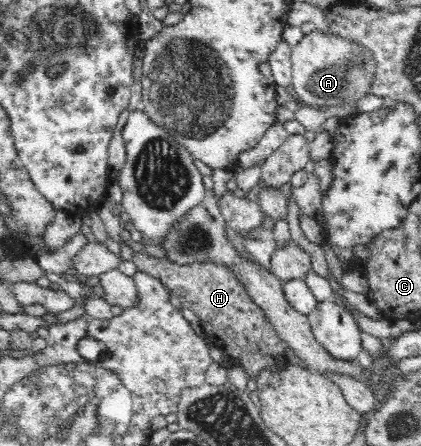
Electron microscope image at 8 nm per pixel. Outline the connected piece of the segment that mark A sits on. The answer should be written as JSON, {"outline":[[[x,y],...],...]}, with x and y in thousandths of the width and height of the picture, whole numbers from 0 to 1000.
{"outline":[[[743,67],[722,78],[705,103],[694,105],[694,182],[701,211],[722,238],[798,238],[812,229],[855,224],[879,204],[879,184],[891,157],[891,137],[876,112],[815,90],[808,78],[767,76]]]}

